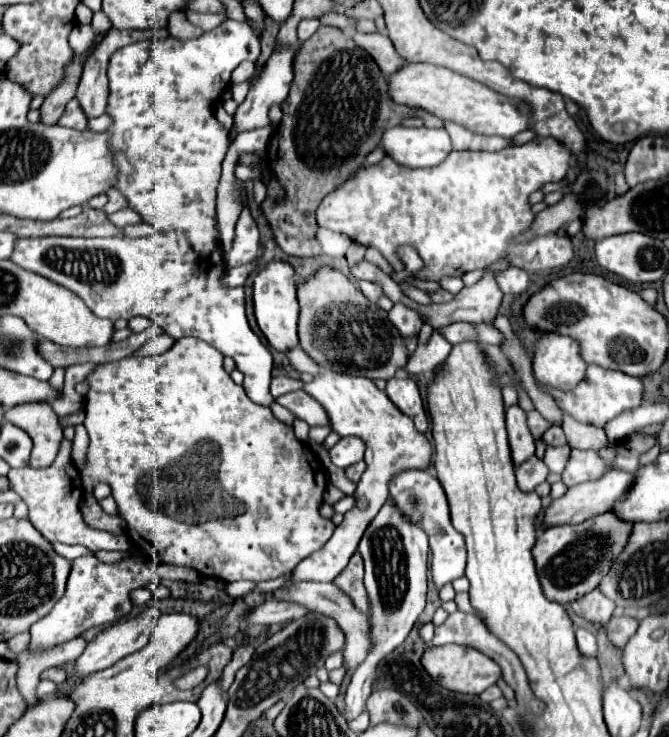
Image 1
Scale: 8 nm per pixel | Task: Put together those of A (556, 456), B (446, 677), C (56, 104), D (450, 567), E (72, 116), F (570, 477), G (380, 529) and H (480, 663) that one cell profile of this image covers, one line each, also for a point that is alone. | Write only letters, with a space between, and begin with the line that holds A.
A
B H
C
D
E
F
G

